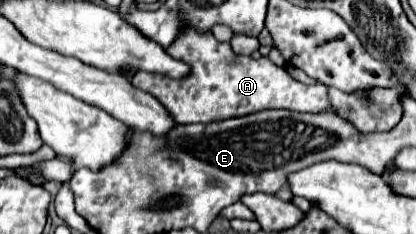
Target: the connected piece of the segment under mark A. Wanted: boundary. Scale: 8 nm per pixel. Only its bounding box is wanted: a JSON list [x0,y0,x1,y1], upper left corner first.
[133,27,335,123]

